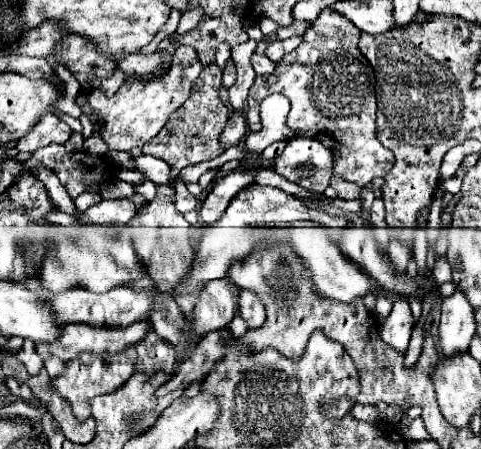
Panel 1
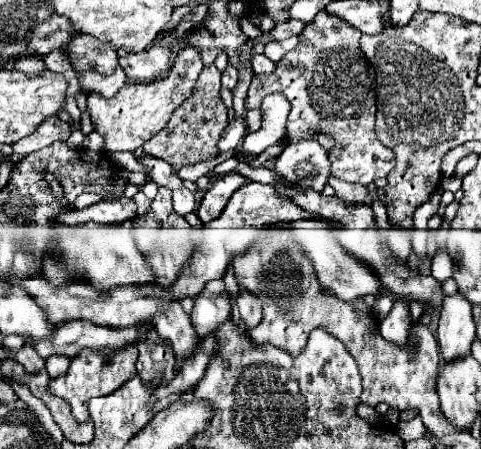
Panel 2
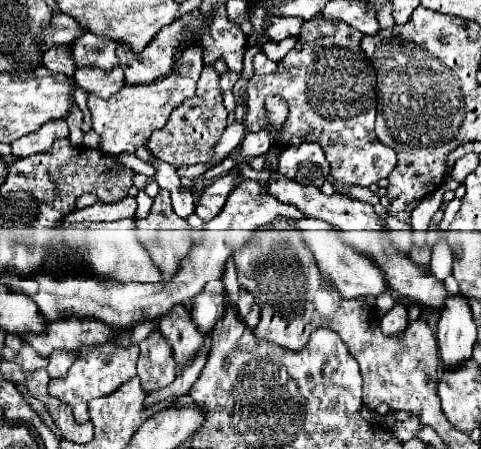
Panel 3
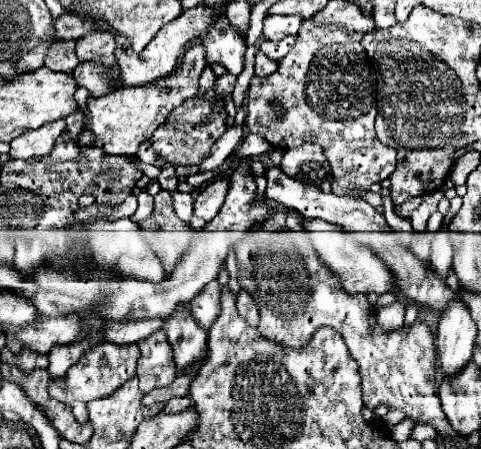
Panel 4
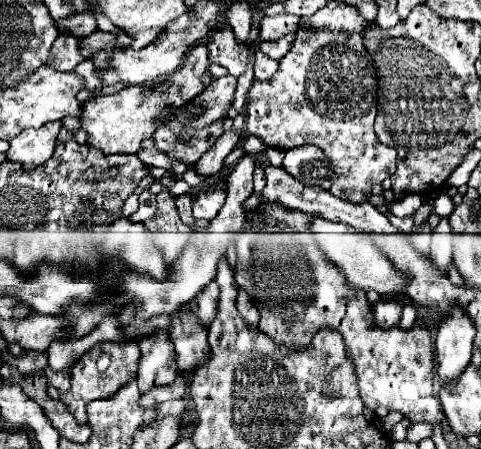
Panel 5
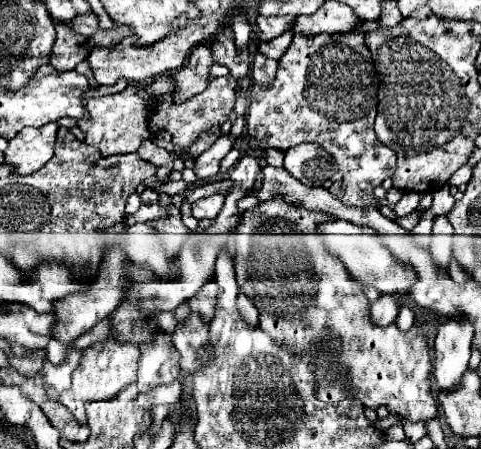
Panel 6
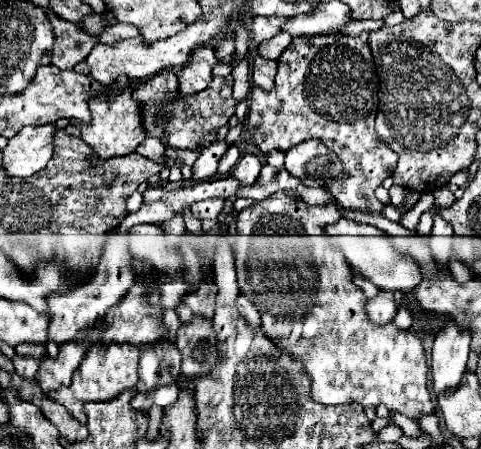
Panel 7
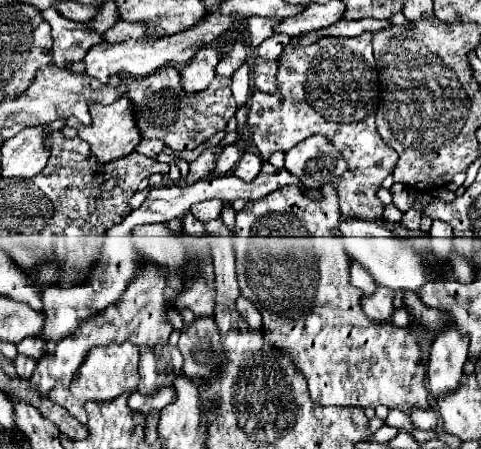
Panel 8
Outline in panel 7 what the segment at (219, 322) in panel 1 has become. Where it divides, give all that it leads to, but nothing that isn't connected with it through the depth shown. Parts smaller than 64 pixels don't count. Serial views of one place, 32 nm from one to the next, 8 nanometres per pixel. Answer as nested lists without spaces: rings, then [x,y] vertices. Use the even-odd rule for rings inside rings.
[[[200,284],[200,288],[196,292],[192,292],[192,296],[188,296],[188,300],[184,300],[186,306],[192,308],[194,314],[198,316],[204,316],[208,320],[212,320],[214,316],[214,300],[216,300],[216,284]]]

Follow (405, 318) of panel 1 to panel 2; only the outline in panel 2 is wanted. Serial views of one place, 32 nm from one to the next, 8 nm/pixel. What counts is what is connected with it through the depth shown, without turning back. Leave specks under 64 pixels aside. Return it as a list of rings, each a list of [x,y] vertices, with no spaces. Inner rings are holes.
[[[396,298],[394,308],[390,310],[390,314],[380,324],[380,334],[388,342],[404,348],[408,344],[410,328],[412,328],[412,316],[410,316],[408,300]]]

